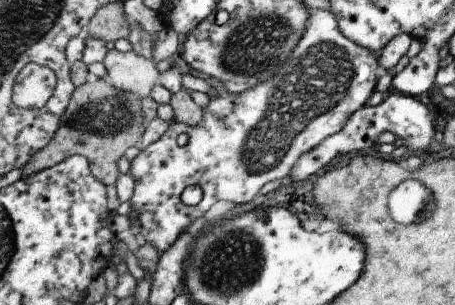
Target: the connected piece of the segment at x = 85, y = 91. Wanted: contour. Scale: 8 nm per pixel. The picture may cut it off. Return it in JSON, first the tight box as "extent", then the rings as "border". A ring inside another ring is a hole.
{"extent":[23,78,148,186],"border":[[[92,78],[75,87],[61,123],[52,140],[41,148],[23,166],[24,175],[36,174],[50,168],[62,159],[72,155],[82,155],[90,163],[94,178],[105,186],[115,186],[118,171],[118,159],[130,146],[136,146],[146,130],[148,121],[144,118],[141,99],[136,93],[116,88],[106,79]]]}

